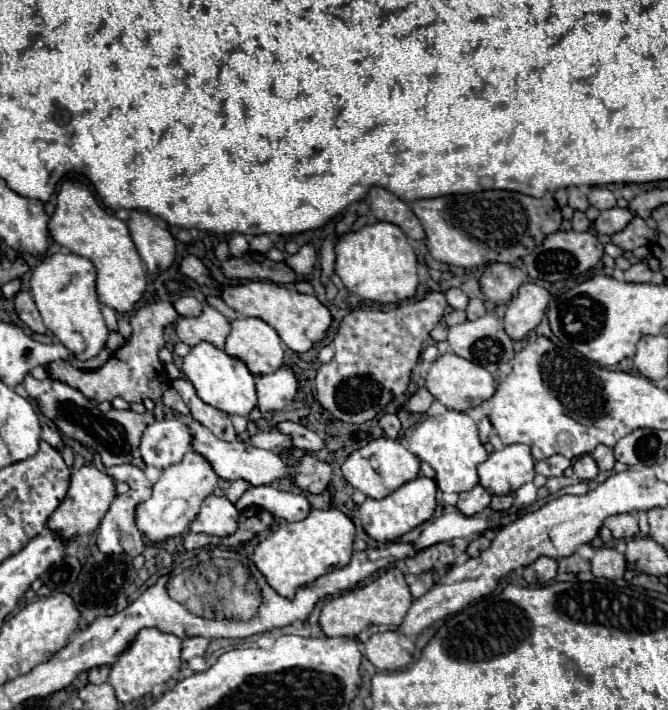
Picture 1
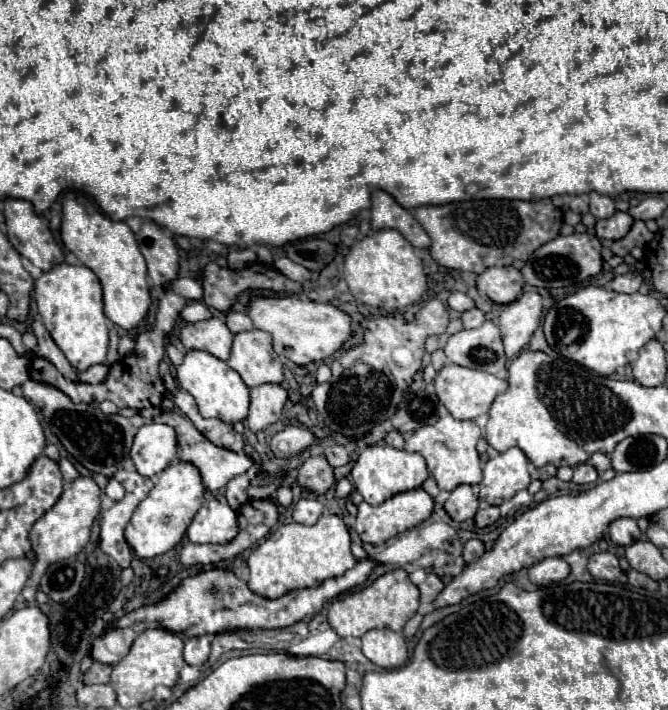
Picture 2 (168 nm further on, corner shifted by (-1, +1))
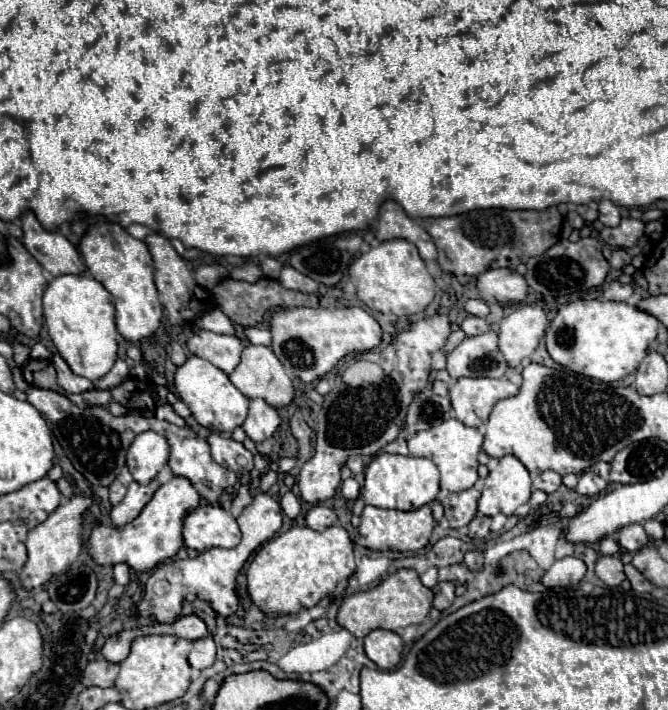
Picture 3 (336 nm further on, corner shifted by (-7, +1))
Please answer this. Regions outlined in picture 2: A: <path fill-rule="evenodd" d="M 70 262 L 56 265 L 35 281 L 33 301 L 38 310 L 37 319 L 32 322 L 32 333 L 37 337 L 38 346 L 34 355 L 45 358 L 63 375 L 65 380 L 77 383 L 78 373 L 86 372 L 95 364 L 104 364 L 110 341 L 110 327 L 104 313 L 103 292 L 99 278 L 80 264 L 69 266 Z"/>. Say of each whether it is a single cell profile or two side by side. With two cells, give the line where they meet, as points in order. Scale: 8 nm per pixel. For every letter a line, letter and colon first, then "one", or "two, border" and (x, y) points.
A: two, border (37, 318), (56, 345), (77, 373)

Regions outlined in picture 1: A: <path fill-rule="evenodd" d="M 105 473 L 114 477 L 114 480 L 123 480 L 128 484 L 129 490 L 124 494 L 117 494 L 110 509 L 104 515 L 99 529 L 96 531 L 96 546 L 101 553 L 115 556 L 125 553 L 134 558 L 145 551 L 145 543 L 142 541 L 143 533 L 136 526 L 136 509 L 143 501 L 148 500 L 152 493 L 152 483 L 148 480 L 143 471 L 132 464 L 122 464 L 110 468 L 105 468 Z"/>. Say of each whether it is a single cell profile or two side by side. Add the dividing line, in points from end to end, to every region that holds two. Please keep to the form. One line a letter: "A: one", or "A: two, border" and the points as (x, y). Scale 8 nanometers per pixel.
A: one

